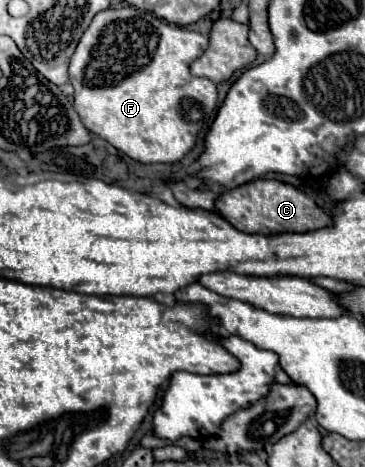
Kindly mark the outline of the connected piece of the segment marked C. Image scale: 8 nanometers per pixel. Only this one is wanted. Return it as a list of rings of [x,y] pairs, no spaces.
[[[257,179],[253,183],[241,185],[237,189],[225,191],[217,199],[217,211],[221,217],[225,217],[235,229],[251,235],[279,235],[279,233],[307,233],[317,231],[323,227],[333,225],[333,219],[329,213],[325,213],[313,197],[309,197],[305,191],[275,181],[275,179]]]

